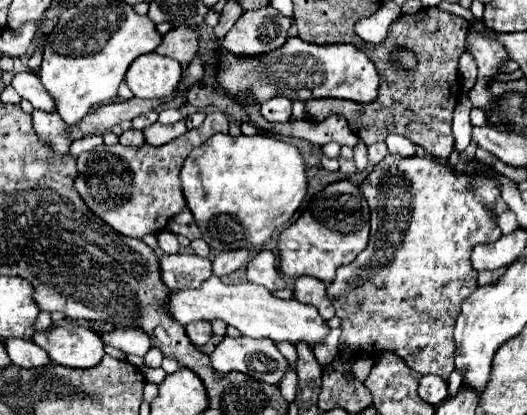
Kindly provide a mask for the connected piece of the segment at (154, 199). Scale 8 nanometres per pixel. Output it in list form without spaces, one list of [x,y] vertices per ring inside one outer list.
[[[213,112],[207,114],[207,118],[203,120],[203,124],[195,130],[187,130],[183,136],[163,144],[163,146],[151,146],[151,144],[143,144],[139,148],[135,146],[123,146],[123,144],[101,144],[91,152],[83,152],[77,158],[77,178],[75,178],[75,190],[79,192],[79,196],[83,198],[83,202],[87,204],[87,208],[103,220],[103,224],[111,226],[117,234],[127,236],[127,238],[145,238],[147,234],[159,234],[167,228],[169,220],[173,216],[177,216],[187,204],[181,192],[181,178],[179,172],[183,168],[183,162],[187,160],[187,156],[191,154],[193,148],[201,146],[203,142],[207,142],[213,134],[217,132],[227,132],[229,128],[229,120],[223,112]]]

